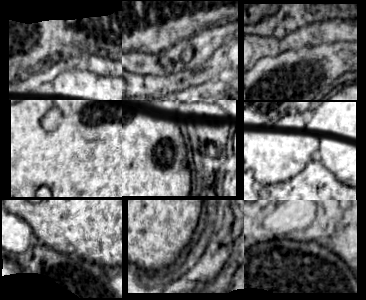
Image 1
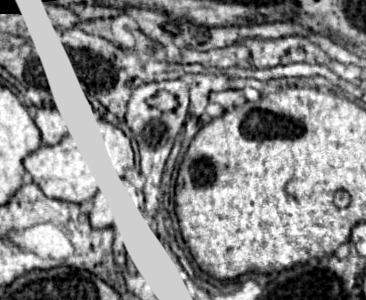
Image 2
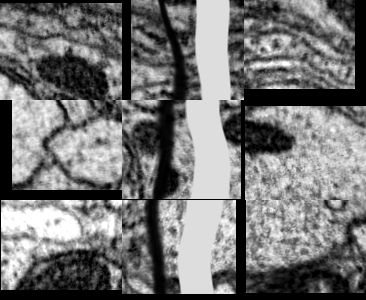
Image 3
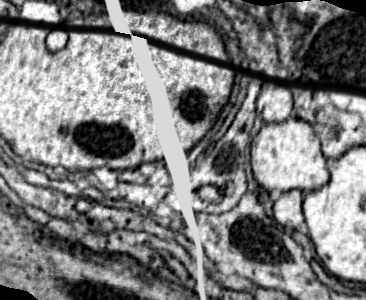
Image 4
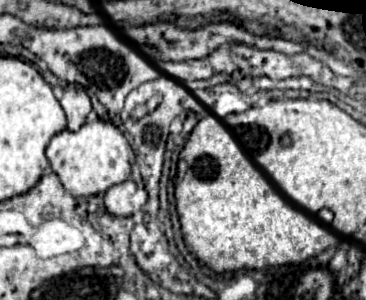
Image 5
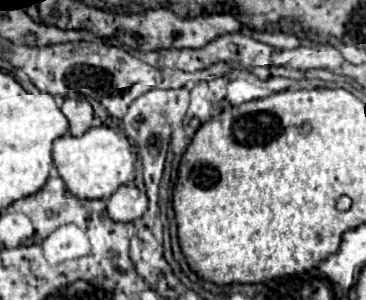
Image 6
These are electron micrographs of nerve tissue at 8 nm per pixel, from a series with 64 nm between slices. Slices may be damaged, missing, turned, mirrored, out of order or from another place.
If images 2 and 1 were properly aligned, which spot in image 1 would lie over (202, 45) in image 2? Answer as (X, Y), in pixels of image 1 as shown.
(164, 70)

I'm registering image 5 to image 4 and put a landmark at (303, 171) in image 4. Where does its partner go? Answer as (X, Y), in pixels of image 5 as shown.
(71, 149)

